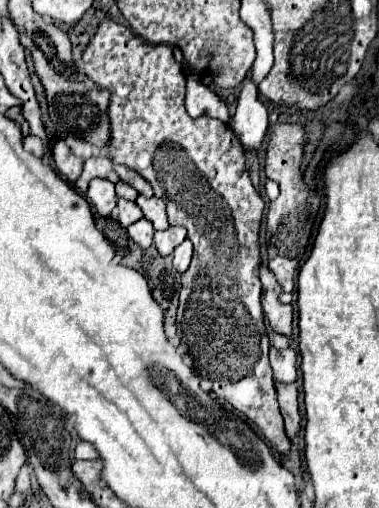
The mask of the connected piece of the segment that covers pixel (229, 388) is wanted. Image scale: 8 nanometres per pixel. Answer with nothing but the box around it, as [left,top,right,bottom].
[82,20,290,456]

